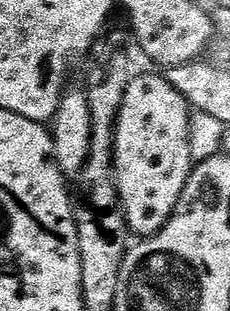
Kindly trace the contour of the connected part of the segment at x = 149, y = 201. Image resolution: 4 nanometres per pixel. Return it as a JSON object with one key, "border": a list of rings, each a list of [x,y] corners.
{"border":[[[147,72],[144,76],[131,76],[127,81],[127,89],[123,95],[123,101],[119,107],[119,117],[115,123],[115,185],[119,191],[119,201],[123,203],[123,213],[127,219],[127,227],[132,233],[136,232],[136,237],[146,238],[157,234],[169,222],[169,218],[174,214],[177,202],[185,190],[187,180],[191,177],[193,161],[190,154],[190,124],[193,115],[193,109],[187,100],[168,82],[166,75],[159,74],[154,76],[153,73]]]}

